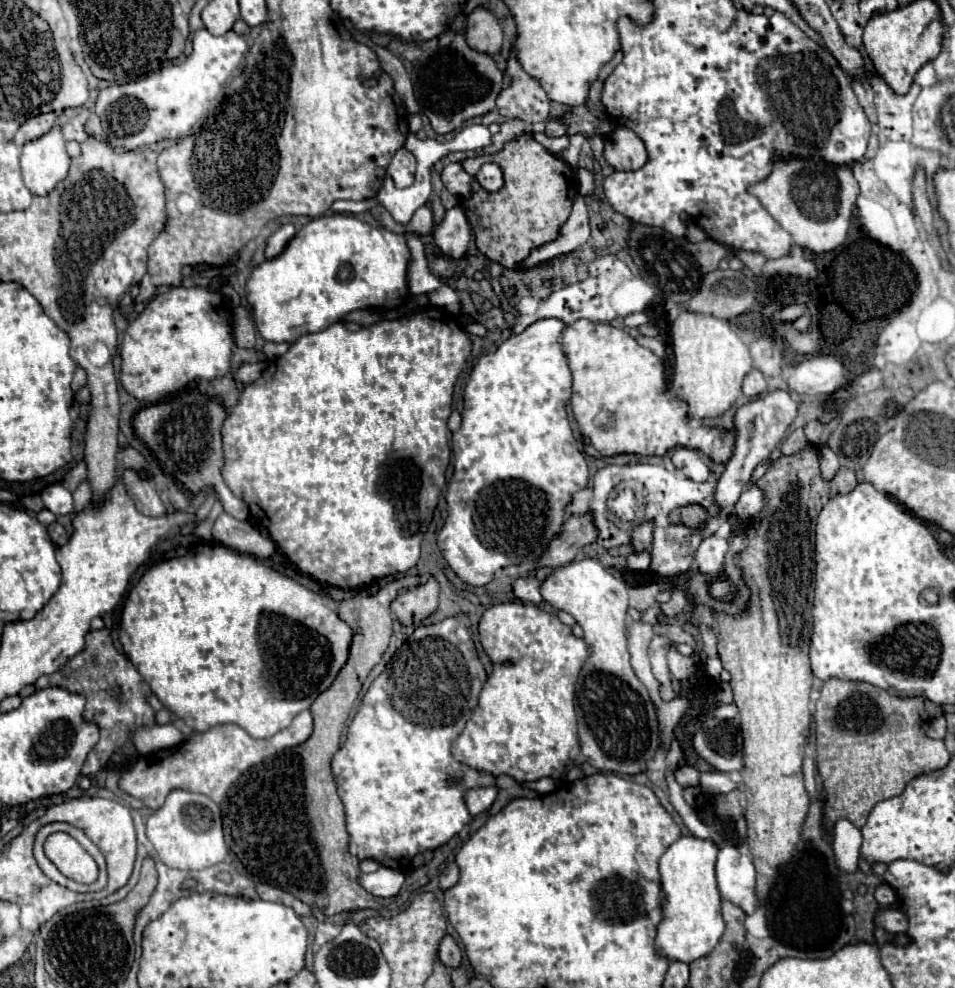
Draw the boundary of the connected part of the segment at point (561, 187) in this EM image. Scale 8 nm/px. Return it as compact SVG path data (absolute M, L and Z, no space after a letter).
M532 133L510 139L498 153L464 159L462 167L466 173L478 173L486 161L496 163L504 171L504 187L498 193L486 193L472 181L472 195L466 199L458 197L458 201L472 225L478 251L490 261L516 271L534 249L558 239L578 195L575 172L560 157L542 147Z

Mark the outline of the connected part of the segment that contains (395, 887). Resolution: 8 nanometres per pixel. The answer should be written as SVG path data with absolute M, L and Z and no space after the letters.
M380 867L374 873L362 873L360 875L360 885L368 893L382 897L382 899L396 897L400 893L404 881L406 881L404 873L398 869L390 869L390 867Z

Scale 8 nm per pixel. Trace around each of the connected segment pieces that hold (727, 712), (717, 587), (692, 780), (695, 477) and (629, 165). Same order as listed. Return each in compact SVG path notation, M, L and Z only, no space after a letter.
M736 703L718 705L718 707L712 711L712 715L720 717L720 719L734 719L734 717L738 717L738 715L740 715L740 709L738 709L738 705L736 705Z
M712 581L710 593L716 599L732 599L734 597L734 587L732 587L730 581Z
M684 765L676 771L676 781L680 783L683 788L699 786L700 773L694 767Z
M676 449L672 453L672 463L692 481L706 481L710 477L708 465L700 459L694 449Z
M616 127L604 139L604 159L616 171L636 171L646 163L648 153L642 139L632 129Z

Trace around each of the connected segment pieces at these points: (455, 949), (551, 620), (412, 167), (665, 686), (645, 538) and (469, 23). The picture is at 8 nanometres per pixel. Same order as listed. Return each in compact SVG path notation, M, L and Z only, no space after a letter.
M444 935L442 943L440 943L440 961L450 969L458 969L462 963L462 951L450 935Z
M508 601L492 605L484 611L478 633L482 649L494 663L494 671L480 691L480 701L470 721L452 743L452 757L456 761L494 777L508 775L518 783L538 781L544 777L560 779L568 771L570 753L580 749L574 713L574 685L590 655L590 645L584 639L574 637L572 629L564 625L558 615L534 607L536 605Z
M398 149L388 165L388 175L394 179L396 187L412 185L414 173L416 173L416 157L406 149Z
M656 635L648 649L652 673L660 683L660 695L664 701L674 699L674 689L670 685L670 669L668 669L668 649L670 649L670 639L666 639L664 635Z
M644 521L644 523L640 523L640 525L634 529L634 533L632 533L634 551L650 549L650 545L652 545L652 529L654 529L654 523L652 523L652 521Z
M476 7L466 19L466 39L476 51L494 55L502 45L502 27L492 11L486 7Z

